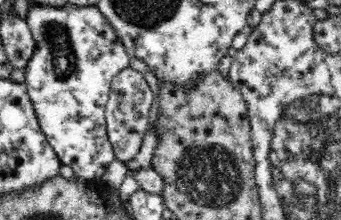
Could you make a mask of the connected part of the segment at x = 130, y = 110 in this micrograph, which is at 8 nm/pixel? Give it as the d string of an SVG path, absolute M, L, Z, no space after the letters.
M130 67L119 71L113 79L110 97L105 106L106 130L109 141L112 143L114 157L117 161L129 165L133 162L141 150L141 143L147 133L147 123L151 115L151 107L156 100L153 89L140 72Z

